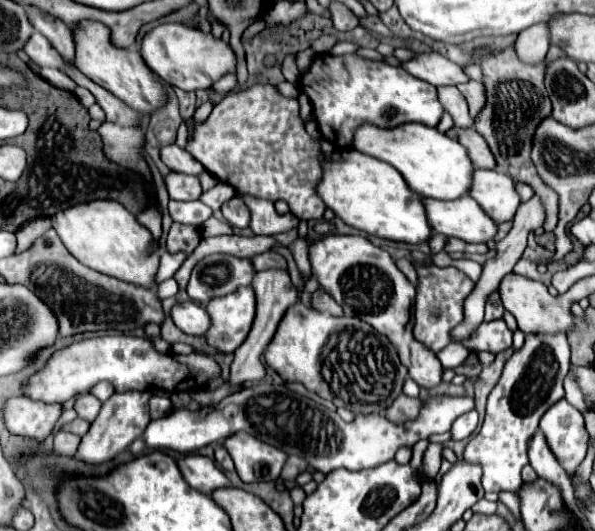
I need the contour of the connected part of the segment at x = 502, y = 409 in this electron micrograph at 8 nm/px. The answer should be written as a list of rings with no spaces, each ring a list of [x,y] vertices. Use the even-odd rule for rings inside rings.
[[[527,335],[521,351],[513,353],[505,363],[503,375],[493,387],[487,401],[487,415],[481,431],[467,443],[463,461],[483,469],[485,491],[519,491],[523,485],[521,471],[529,465],[527,441],[539,427],[541,415],[565,397],[563,381],[569,373],[569,343],[567,335]]]

